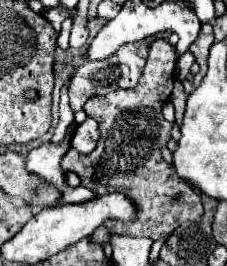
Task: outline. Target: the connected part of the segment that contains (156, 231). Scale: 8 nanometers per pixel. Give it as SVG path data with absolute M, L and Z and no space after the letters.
M155 40L149 48L145 70L135 88L115 90L107 96L93 96L83 108L89 118L99 122L99 144L91 154L69 150L61 160L61 168L65 172L77 172L81 184L97 196L123 192L137 206L137 218L133 222L107 222L101 228L103 232L99 230L99 234L95 234L95 244L107 244L111 232L159 240L161 236L169 236L179 224L187 220L201 220L203 216L201 196L197 196L187 182L179 182L171 164L167 164L161 156L161 150L171 140L171 128L175 126L175 122L167 122L161 114L163 104L169 100L173 90L175 64L175 48L167 40Z

